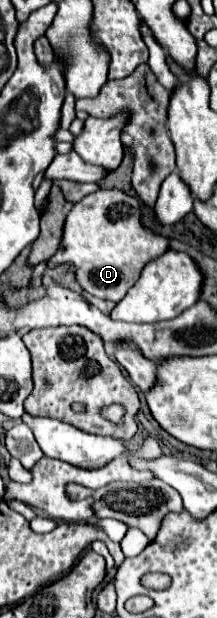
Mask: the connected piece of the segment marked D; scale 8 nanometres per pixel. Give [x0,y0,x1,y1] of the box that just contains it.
[47,190,167,302]

